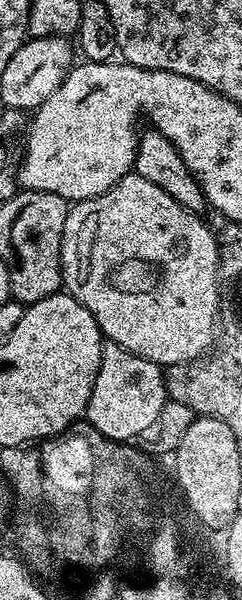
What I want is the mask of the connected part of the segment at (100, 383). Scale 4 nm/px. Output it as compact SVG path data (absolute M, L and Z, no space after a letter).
M107 342L93 382L93 394L89 394L85 420L105 438L131 442L156 420L167 399L167 381L160 365L125 350L119 344Z

